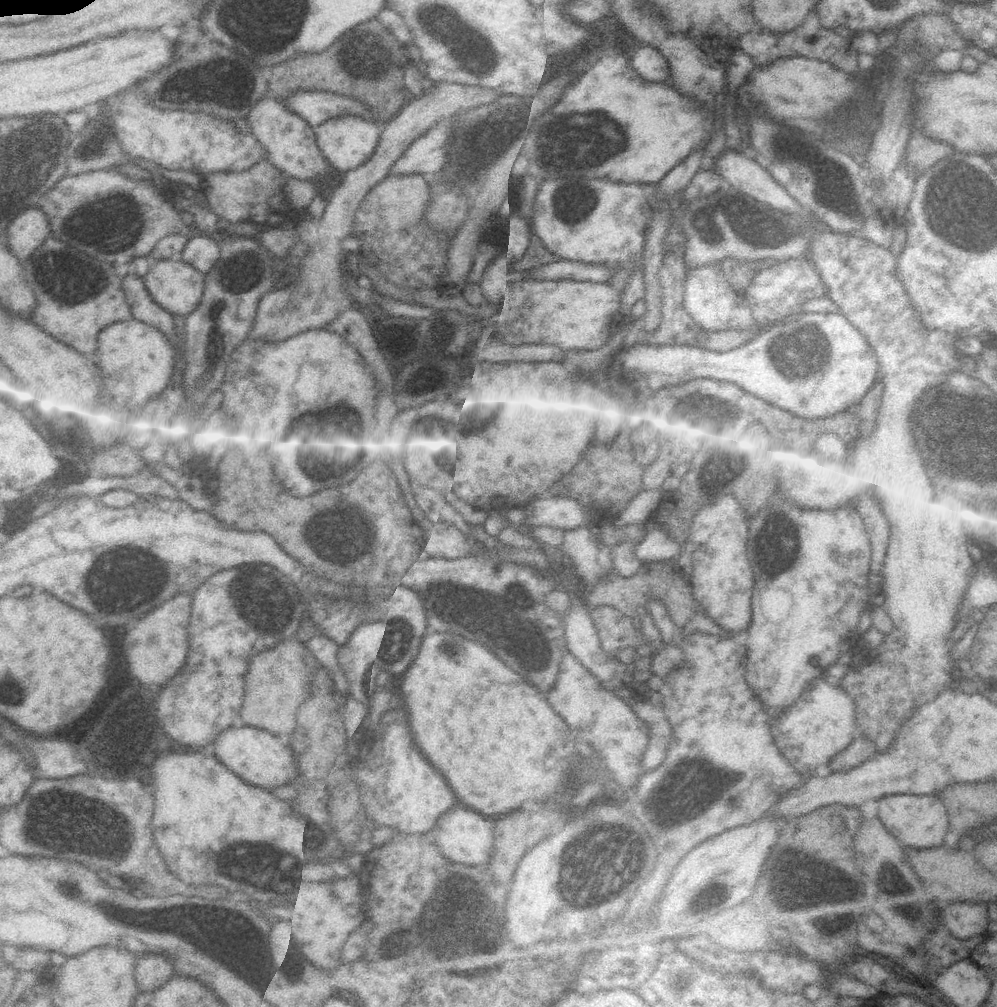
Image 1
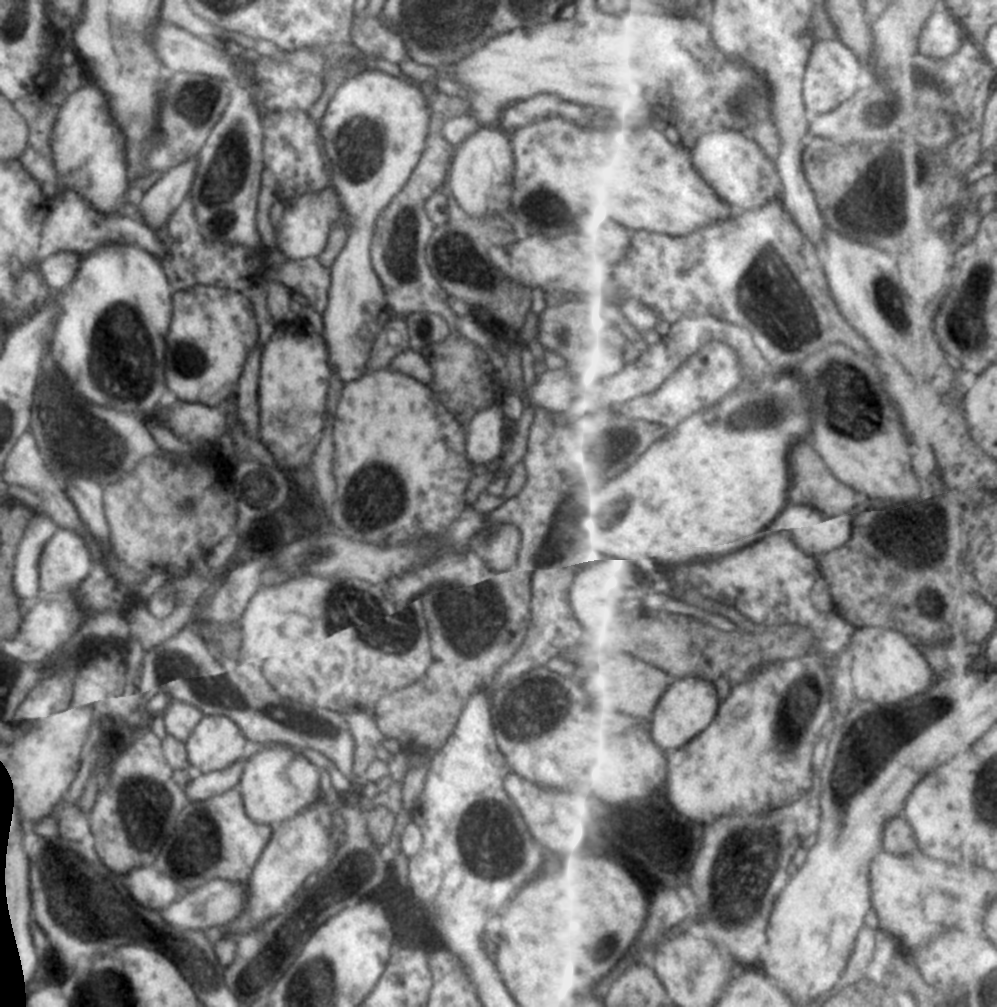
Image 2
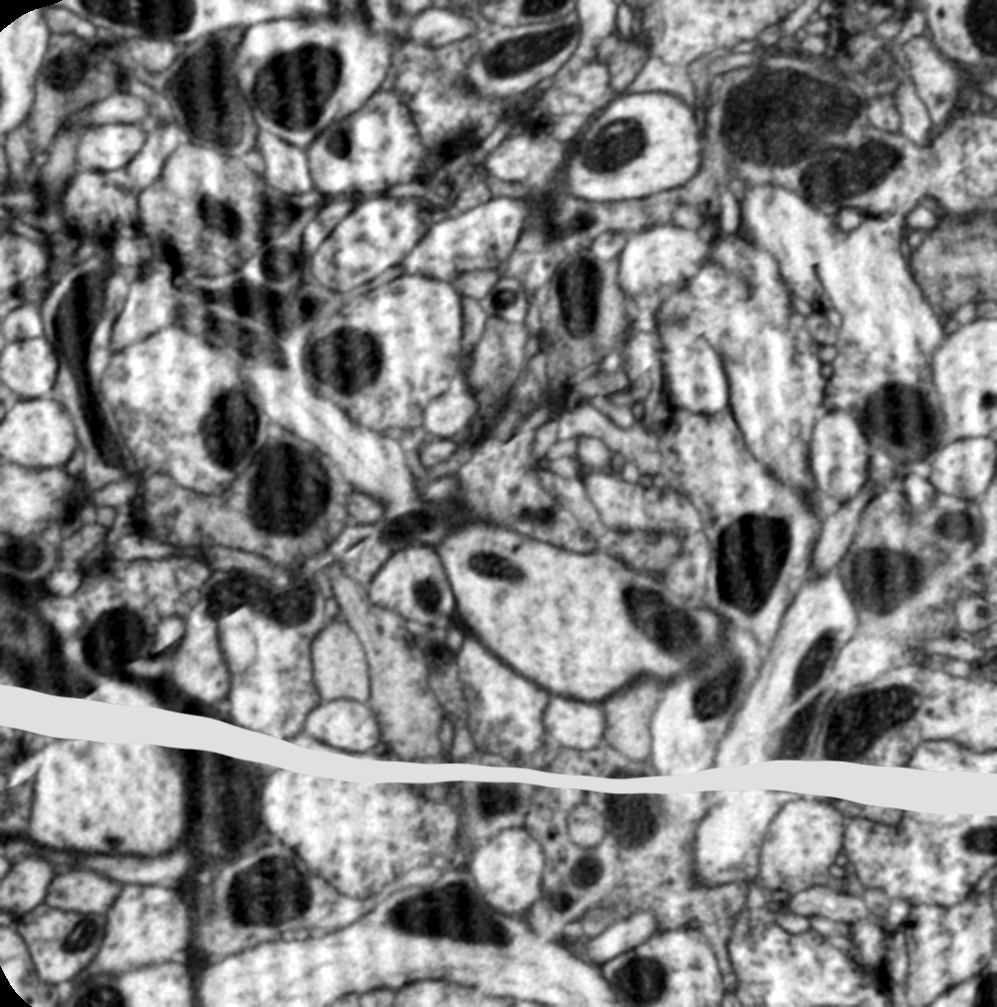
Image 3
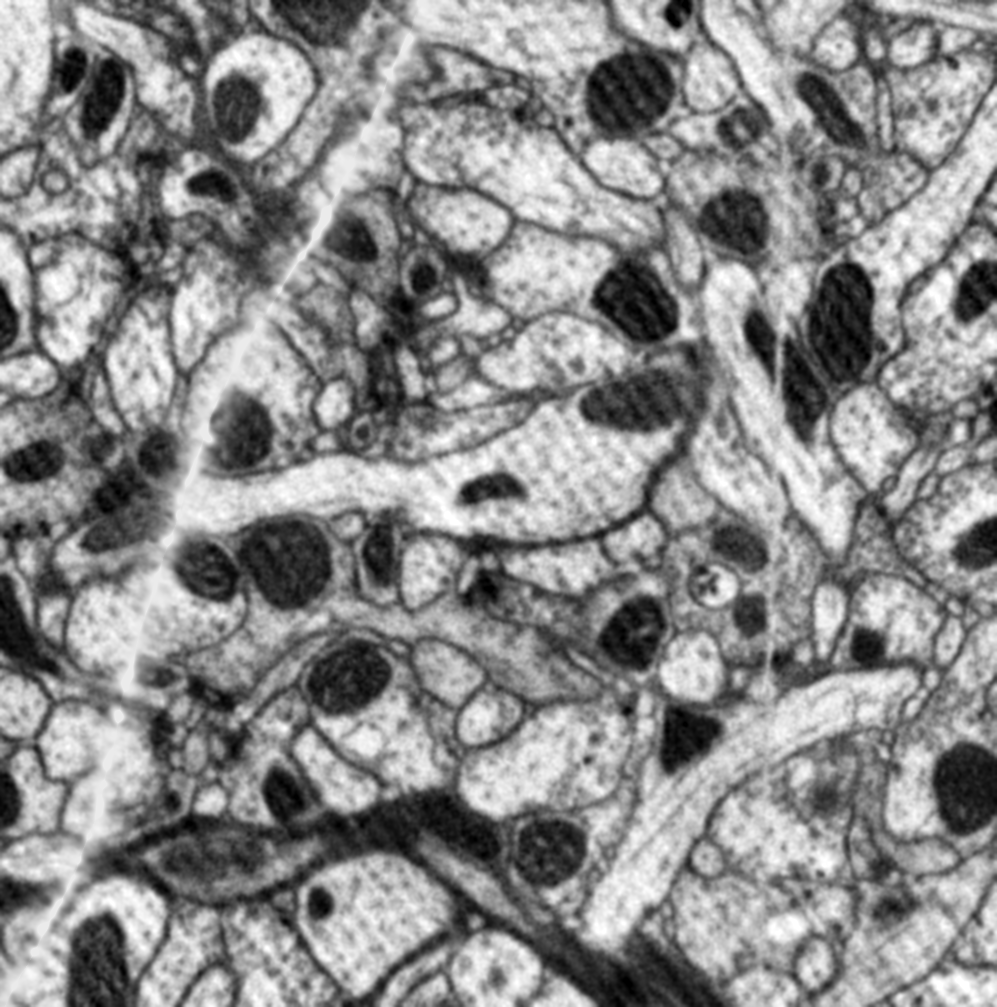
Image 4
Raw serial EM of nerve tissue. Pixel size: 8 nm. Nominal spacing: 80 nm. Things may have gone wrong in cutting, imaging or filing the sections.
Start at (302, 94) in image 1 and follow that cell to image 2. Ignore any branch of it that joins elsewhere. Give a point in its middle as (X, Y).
(25, 581)

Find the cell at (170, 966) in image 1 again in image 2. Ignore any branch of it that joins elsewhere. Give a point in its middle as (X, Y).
(898, 838)

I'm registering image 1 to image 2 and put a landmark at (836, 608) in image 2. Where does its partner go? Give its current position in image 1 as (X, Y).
(378, 854)

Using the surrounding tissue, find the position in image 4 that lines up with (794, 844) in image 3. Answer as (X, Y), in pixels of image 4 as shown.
(860, 436)

